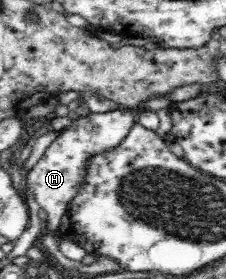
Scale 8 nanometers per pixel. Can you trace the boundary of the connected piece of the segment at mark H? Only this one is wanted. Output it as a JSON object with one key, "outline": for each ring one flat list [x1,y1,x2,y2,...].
{"outline":[[121,107,105,113,91,112,90,115,73,121,69,129,61,131,50,144,34,169,27,173,27,186,34,192,40,208,43,208,47,215,45,230,55,233,61,225,67,205,77,194,79,183,87,171,84,170,86,160,98,152,110,150,121,144,135,123,135,116,129,108]]}

